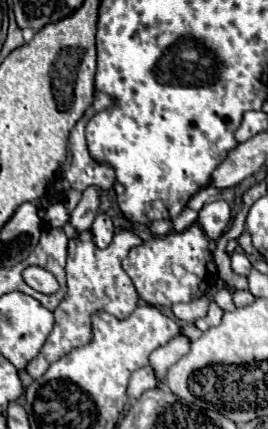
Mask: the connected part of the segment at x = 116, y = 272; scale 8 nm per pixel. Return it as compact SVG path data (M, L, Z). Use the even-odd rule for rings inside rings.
M90 230L68 240L68 262L66 262L68 292L62 298L62 302L58 304L58 308L54 310L56 322L54 322L52 334L48 336L48 340L42 346L40 354L32 362L28 362L28 366L26 366L26 372L28 372L30 378L34 378L34 380L40 378L52 362L60 360L70 350L74 350L78 346L84 346L92 340L92 320L90 320L92 314L104 310L104 312L124 320L132 314L132 310L136 310L140 298L138 298L138 292L136 292L132 280L128 278L128 274L122 268L122 260L140 242L142 242L142 238L138 238L130 230L116 232L110 246L104 248L104 250L100 250L92 242L92 232Z

